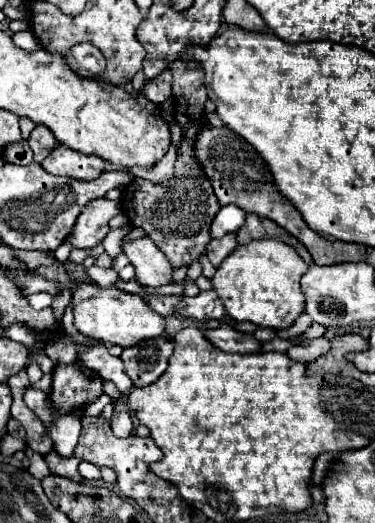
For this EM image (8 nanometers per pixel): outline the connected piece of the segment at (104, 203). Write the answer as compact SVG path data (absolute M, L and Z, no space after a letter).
M97 198L91 200L79 214L71 236L67 238L75 248L93 248L101 244L109 232L109 220L121 211L118 201Z

